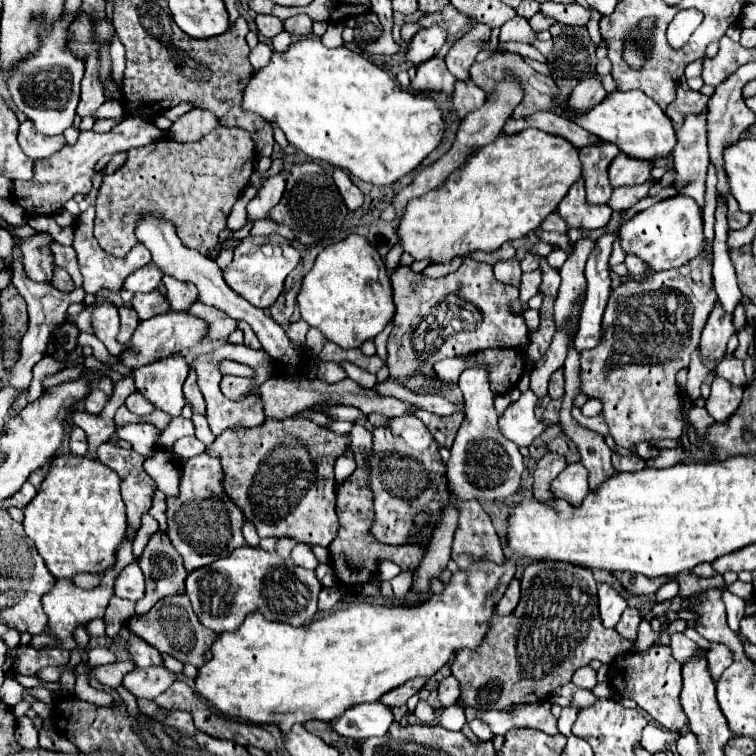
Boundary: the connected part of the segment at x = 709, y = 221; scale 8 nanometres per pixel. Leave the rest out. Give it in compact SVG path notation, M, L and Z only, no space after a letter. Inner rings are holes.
M710 163L707 171L705 205L702 213L703 233L706 239L714 239L715 209L717 202L716 195L717 172L715 166Z

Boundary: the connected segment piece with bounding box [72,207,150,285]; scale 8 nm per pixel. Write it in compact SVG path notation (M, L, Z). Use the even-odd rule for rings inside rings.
M94 207L80 213L80 217L76 219L76 227L74 227L72 247L78 253L78 265L80 265L80 273L84 277L84 285L122 285L130 273L134 273L142 265L150 263L150 251L142 243L136 243L136 247L124 259L116 259L116 257L108 255L92 235L92 221L94 221Z

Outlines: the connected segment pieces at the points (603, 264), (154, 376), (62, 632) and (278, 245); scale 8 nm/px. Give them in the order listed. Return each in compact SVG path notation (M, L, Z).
M604 235L598 239L596 249L588 257L588 289L586 301L582 305L580 323L574 339L578 351L592 349L602 339L602 315L610 297L610 269L608 257L612 249L614 235Z
M172 355L160 361L154 361L148 367L128 371L134 379L136 389L156 405L156 409L166 411L172 417L178 417L184 407L182 385L188 377L190 365L182 355Z
M106 571L104 575L104 583L98 585L96 589L92 591L84 591L84 589L78 589L72 581L68 579L58 579L54 589L50 593L46 593L42 597L42 605L44 605L44 611L48 615L48 627L50 627L50 633L42 633L42 635L34 635L30 645L32 647L48 647L50 643L58 643L62 649L66 651L72 651L76 647L76 641L74 641L74 631L92 621L92 619L100 619L108 607L108 601L110 597L114 595L112 591L112 585L116 581L116 575L118 571Z
M280 235L246 237L242 245L234 249L234 261L224 271L224 281L230 287L234 287L234 291L242 295L246 301L250 301L254 307L268 309L282 293L284 279L298 265L298 261L300 261L300 253Z

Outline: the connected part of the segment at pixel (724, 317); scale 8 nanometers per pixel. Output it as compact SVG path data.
M720 303L714 305L714 311L708 317L708 323L702 331L702 341L700 341L700 351L706 355L706 367L710 369L710 377L708 381L712 381L714 375L714 359L720 359L726 351L726 343L728 339L736 333L734 329L734 321L732 321L732 313L724 311L724 307Z

